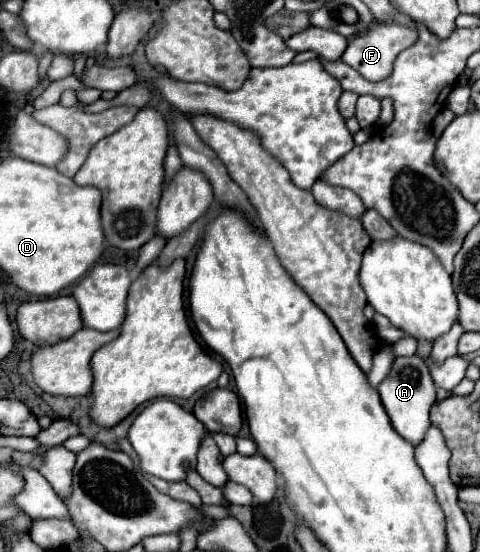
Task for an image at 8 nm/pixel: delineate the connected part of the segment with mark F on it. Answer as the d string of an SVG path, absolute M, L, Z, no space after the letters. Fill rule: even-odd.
M373 23L373 29L369 29L369 33L363 33L363 35L349 39L349 47L345 49L341 61L351 65L367 81L379 83L379 81L385 81L393 73L395 57L403 49L413 45L415 41L417 41L415 29L409 29L409 27L403 27L403 25L377 25L377 23Z

